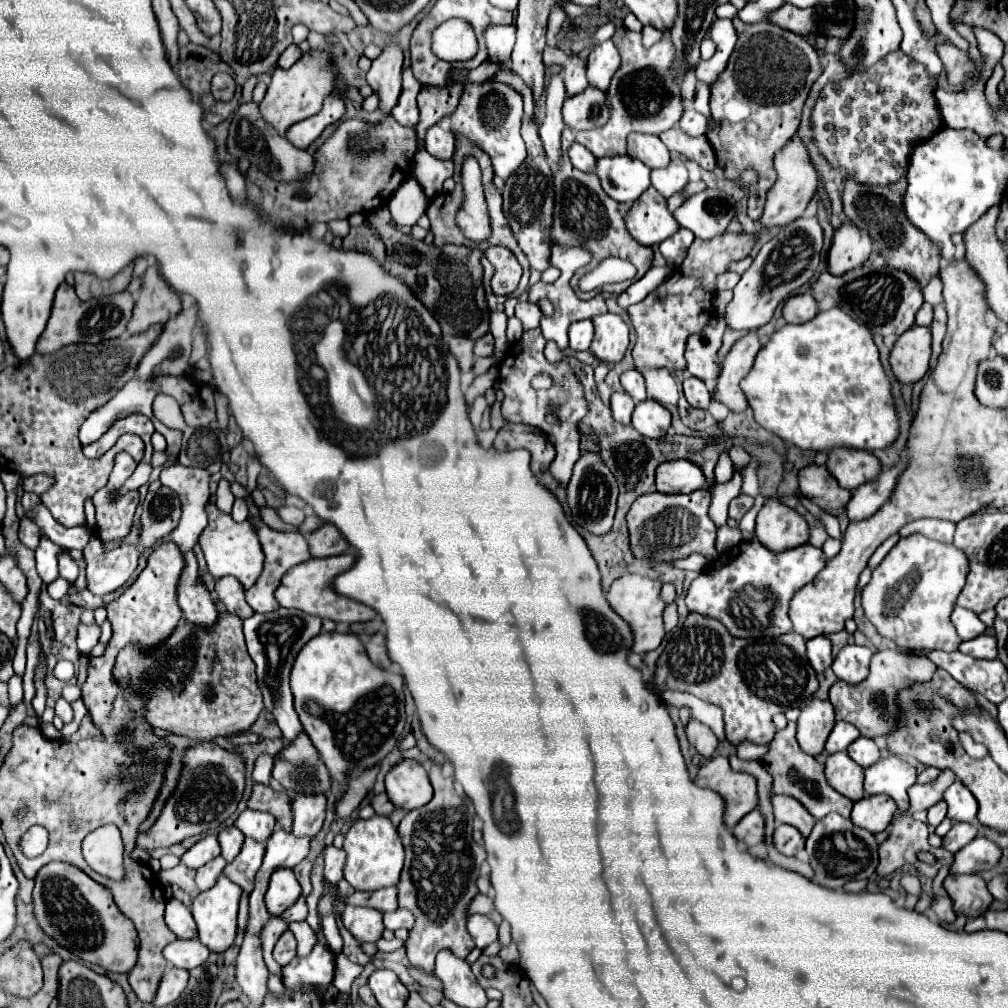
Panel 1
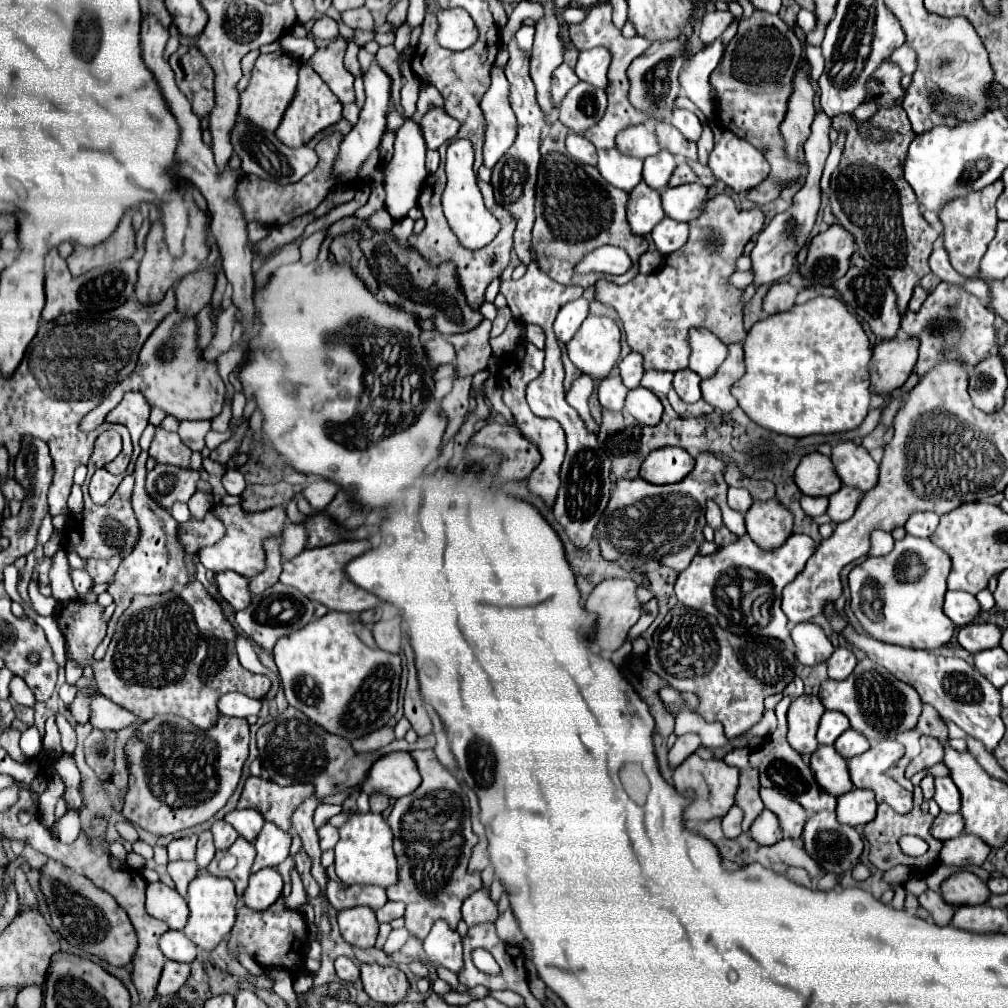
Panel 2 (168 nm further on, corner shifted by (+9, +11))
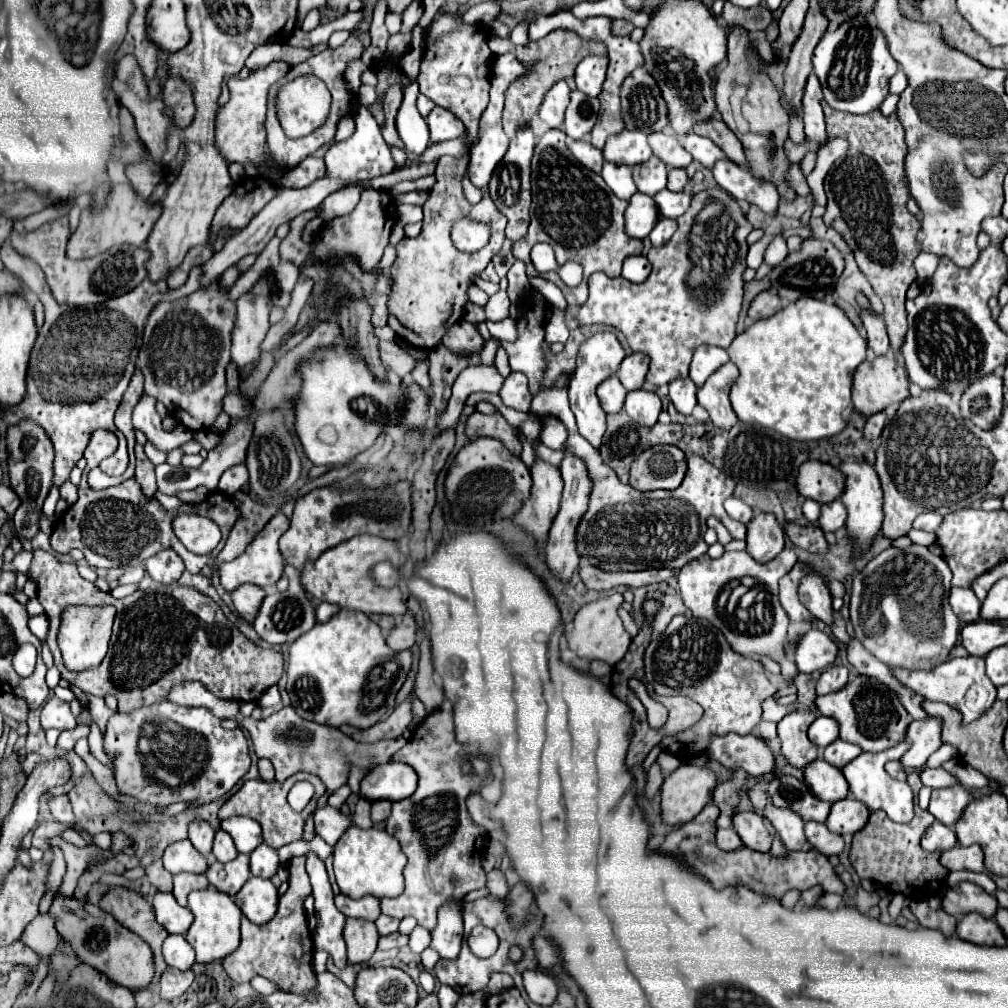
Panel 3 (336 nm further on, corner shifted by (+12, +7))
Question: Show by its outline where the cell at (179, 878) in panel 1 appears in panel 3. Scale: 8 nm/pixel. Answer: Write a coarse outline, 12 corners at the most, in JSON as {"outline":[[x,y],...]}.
{"outline":[[174,875],[174,897],[188,903],[188,893],[208,887],[206,875]]}

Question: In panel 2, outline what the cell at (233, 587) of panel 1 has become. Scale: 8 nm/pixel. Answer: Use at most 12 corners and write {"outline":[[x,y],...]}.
{"outline":[[235,571],[215,575],[219,593],[235,611],[251,601],[247,579]]}

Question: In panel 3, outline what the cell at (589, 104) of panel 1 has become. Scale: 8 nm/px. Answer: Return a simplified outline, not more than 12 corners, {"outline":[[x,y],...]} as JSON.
{"outline":[[572,91],[562,131],[586,137],[598,119],[598,99]]}

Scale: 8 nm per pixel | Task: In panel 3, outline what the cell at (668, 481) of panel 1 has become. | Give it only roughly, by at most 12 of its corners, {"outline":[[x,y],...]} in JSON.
{"outline":[[674,445],[640,453],[630,467],[638,491],[676,489],[686,455]]}

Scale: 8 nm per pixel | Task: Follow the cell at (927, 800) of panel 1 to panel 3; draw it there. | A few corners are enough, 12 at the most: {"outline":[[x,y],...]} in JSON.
{"outline":[[940,717],[912,721],[906,739],[912,739],[902,765],[912,771],[924,767],[942,745]]}

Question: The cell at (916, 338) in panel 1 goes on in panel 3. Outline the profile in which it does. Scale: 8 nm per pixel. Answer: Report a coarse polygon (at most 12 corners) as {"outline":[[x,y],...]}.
{"outline":[[892,357],[858,365],[852,403],[874,415],[908,397]]}

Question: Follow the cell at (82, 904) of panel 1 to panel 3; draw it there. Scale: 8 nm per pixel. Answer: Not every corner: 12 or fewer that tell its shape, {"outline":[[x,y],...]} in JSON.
{"outline":[[58,897],[58,933],[130,991],[152,983],[144,943],[98,905]]}

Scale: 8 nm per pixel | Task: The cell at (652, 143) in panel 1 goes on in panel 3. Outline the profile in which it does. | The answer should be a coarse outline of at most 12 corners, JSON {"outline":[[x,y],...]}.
{"outline":[[624,129],[602,149],[618,165],[640,165],[652,157],[646,133]]}

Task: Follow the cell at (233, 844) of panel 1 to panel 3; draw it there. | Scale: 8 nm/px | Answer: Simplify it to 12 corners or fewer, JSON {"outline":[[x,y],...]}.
{"outline":[[216,833],[212,855],[220,863],[238,857],[232,837]]}

